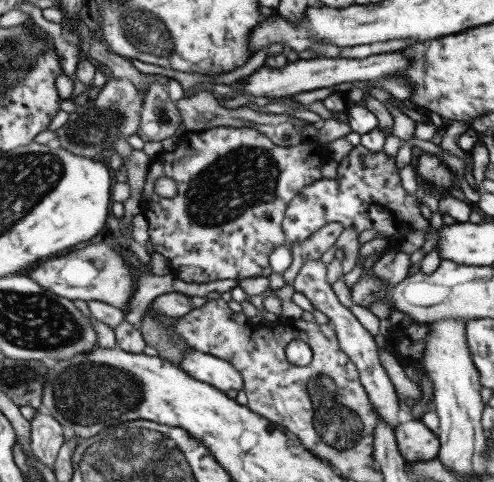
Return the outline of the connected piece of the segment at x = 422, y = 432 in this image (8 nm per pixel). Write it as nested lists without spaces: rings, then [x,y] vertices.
[[[405,418],[394,429],[399,452],[407,462],[433,460],[440,451],[440,440],[420,419]]]

